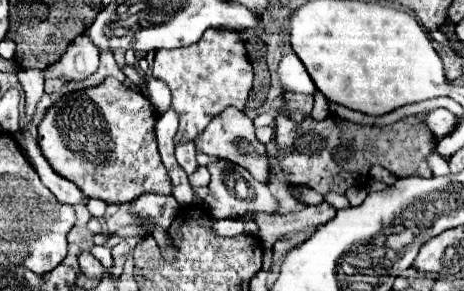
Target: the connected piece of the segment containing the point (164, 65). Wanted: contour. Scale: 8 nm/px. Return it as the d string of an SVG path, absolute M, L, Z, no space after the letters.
M228 27L206 29L204 37L190 47L170 51L158 49L152 65L152 75L166 81L172 91L172 105L180 115L176 143L194 139L226 107L244 109L252 87L252 65L246 55L244 41L236 31L230 31Z

